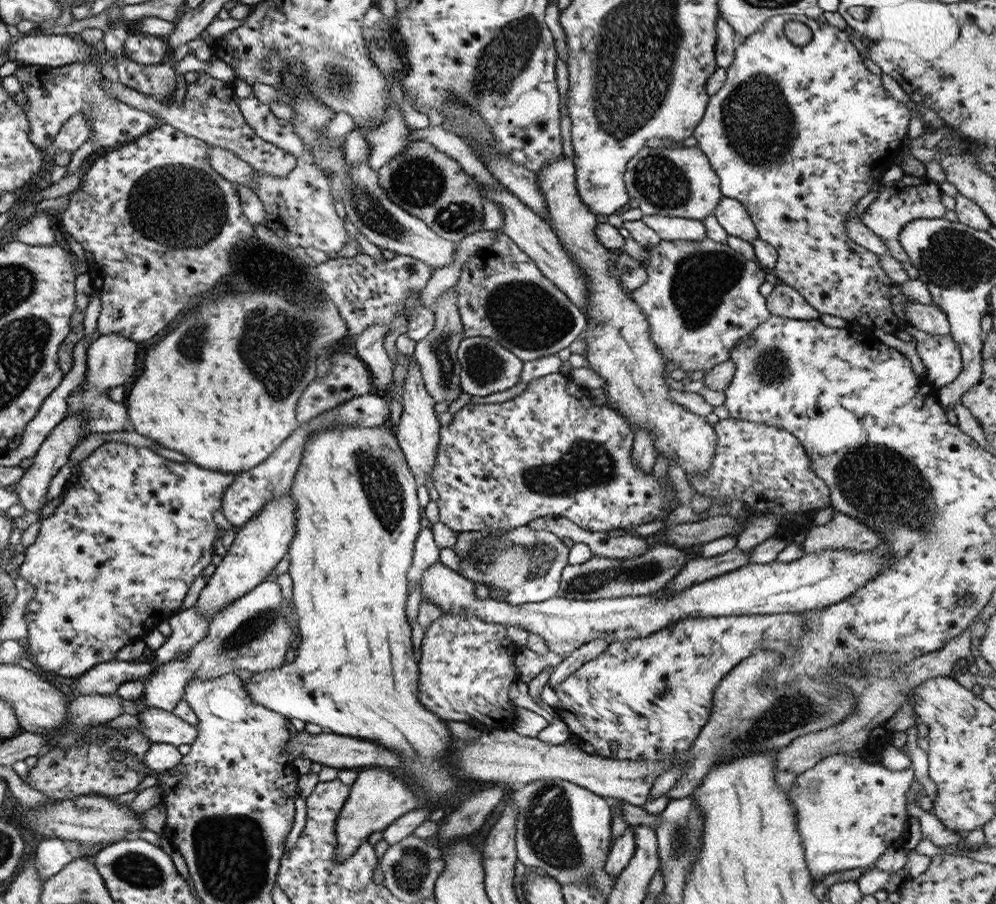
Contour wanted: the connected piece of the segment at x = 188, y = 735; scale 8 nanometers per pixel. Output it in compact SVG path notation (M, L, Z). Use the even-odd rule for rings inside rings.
M143 707L133 715L139 722L136 731L148 738L150 743L165 743L179 746L179 744L191 744L196 737L196 727L193 727L171 712Z

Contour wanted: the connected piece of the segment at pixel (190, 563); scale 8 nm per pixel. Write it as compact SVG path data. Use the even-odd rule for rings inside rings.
M105 441L89 456L81 459L81 462L72 464L70 477L64 485L65 493L61 494L62 502L54 508L50 517L40 519L38 534L34 542L24 548L23 561L17 567L18 576L33 586L32 597L27 601L22 617L27 627L23 643L35 665L50 675L73 680L97 664L113 661L115 653L125 645L141 639L149 629L171 618L181 606L193 579L201 574L215 553L212 544L218 528L213 523L211 514L220 510L222 494L236 476L237 474L205 470L187 460L182 463L169 461L147 448L137 448L119 441Z

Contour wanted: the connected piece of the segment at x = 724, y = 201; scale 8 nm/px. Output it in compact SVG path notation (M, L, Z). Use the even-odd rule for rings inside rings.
M722 197L712 215L727 235L741 238L749 244L758 238L752 220L737 200Z

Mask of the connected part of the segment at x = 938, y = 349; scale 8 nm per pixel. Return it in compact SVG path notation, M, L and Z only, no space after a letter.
M912 325L906 331L915 338L916 353L926 369L925 379L937 389L953 382L962 369L957 343L948 334L929 334Z

